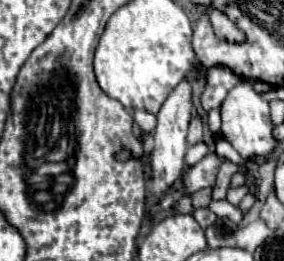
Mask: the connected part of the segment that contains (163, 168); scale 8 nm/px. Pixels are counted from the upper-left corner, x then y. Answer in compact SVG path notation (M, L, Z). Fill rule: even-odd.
M182 79L174 91L168 95L168 99L164 101L164 105L160 107L160 111L156 113L158 117L158 125L152 133L154 137L154 149L152 149L152 185L150 185L150 195L154 201L158 201L162 195L166 195L172 189L172 183L182 175L184 169L184 155L188 149L186 143L186 133L188 133L188 123L192 117L192 87L188 79Z

